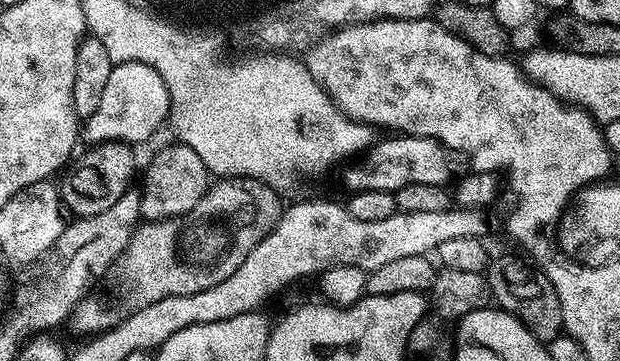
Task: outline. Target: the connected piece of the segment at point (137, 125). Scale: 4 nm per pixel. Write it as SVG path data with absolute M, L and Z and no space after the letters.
M121 60L113 65L110 76L107 77L106 88L102 91L101 100L94 114L83 123L82 134L89 138L92 144L137 144L152 138L160 130L160 125L166 123L173 109L172 96L167 90L166 81L154 65L148 65L137 60Z

